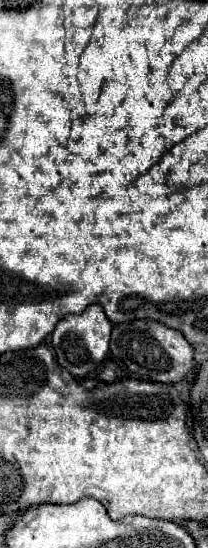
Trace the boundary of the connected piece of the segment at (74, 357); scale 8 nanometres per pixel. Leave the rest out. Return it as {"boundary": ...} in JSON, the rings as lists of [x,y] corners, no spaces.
{"boundary":[[[94,304],[88,306],[82,314],[70,314],[62,318],[50,336],[50,344],[64,370],[68,370],[72,376],[88,376],[96,372],[96,368],[104,362],[110,348],[110,332],[112,332],[110,320],[106,318],[102,306]]]}

